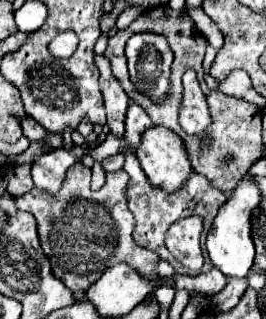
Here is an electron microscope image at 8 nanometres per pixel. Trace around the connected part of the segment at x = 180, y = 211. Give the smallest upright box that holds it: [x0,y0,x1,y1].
[120,149,226,271]

